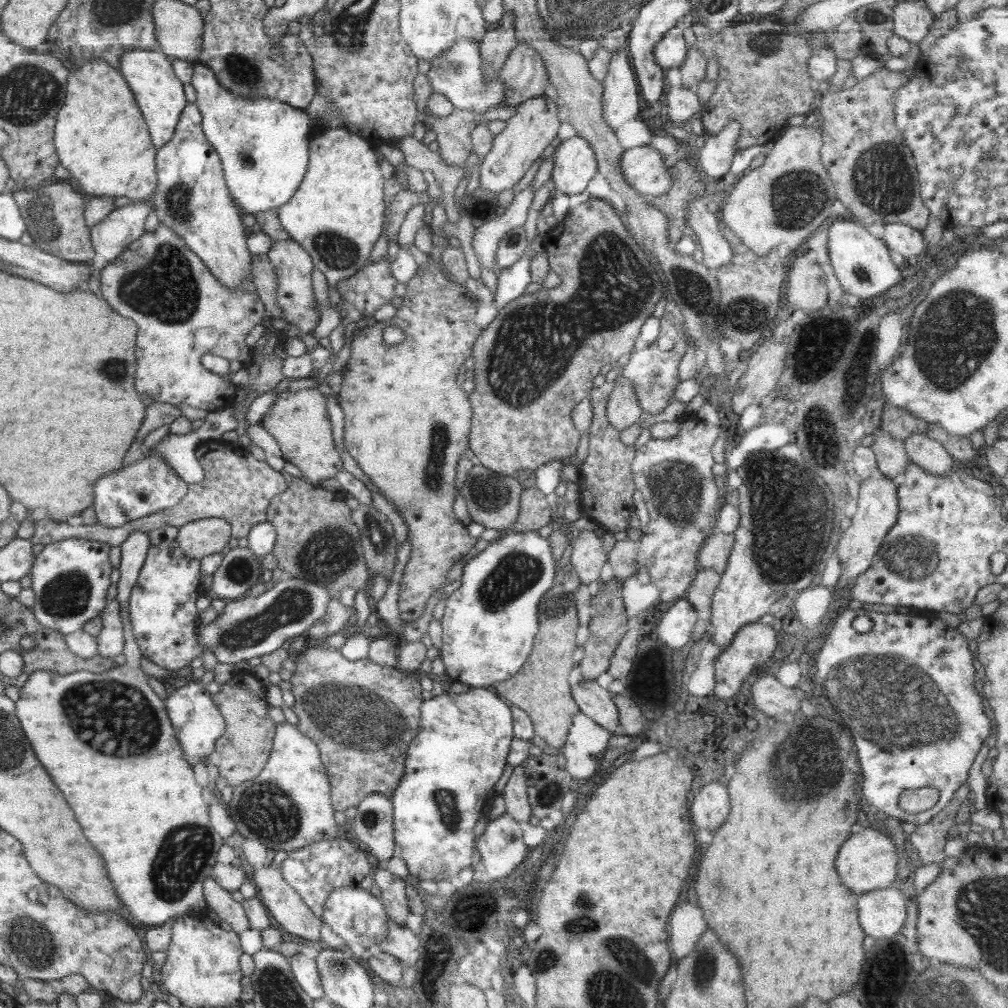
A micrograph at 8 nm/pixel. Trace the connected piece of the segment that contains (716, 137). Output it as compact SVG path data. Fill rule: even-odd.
M729 122L720 134L704 132L705 143L697 151L697 166L709 180L721 180L729 171L732 158L738 151L737 140L741 133L741 126L736 122Z

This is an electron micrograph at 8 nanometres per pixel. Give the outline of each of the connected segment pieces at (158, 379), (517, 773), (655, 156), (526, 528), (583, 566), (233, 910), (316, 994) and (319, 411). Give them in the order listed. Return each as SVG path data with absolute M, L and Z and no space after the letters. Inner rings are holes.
M159 224L156 230L145 231L122 251L118 259L97 273L100 278L98 294L112 310L132 320L139 329L135 343L135 387L142 399L148 396L153 401L174 407L185 404L208 413L233 406L238 387L232 383L230 375L251 364L252 349L245 340L256 325L268 323L264 304L252 280L242 281L234 291L230 291L174 231L163 224ZM204 354L226 358L230 362L230 375L220 376L206 369L200 362Z
M522 765L516 766L500 794L506 801L506 813L518 824L528 823L532 813L527 798L527 780Z
M653 146L625 149L619 167L626 182L639 194L659 197L667 193L672 186L669 168L664 167L662 154Z
M535 486L524 488L520 495L520 508L515 532L530 532L547 524L555 524L554 507L548 504L545 494Z
M594 527L581 531L572 544L571 561L582 584L601 579L601 570L607 560L606 546Z
M206 878L203 888L207 911L216 912L218 918L226 920L234 932L241 933L249 929L249 920L244 907L232 898L229 891L220 887L213 878Z
M301 952L288 959L291 971L300 988L303 988L303 991L312 999L326 998L315 959L308 958Z
M317 388L291 393L278 390L277 393L276 402L260 424L278 441L284 460L296 465L302 471L304 480L313 485L342 471L343 462L334 447L326 397Z

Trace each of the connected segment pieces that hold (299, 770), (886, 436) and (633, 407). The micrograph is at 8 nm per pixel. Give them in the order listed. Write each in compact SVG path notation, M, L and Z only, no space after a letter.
M288 722L277 723L267 764L256 778L246 780L235 787L228 810L236 823L237 831L244 839L255 839L270 850L284 850L284 852L291 853L315 842L343 836L343 829L334 818L336 811L332 807L330 798L330 782L326 768L320 759L320 751L310 738L298 730L297 725Z
M877 427L868 440L869 447L874 451L879 473L888 478L900 480L905 466L911 461L905 449L905 441L896 440L889 432Z
M616 380L616 386L607 397L608 422L621 432L636 424L644 414L632 384Z

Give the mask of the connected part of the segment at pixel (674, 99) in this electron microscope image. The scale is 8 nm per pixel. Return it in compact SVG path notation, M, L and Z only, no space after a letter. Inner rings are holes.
M667 86L668 116L677 124L688 126L688 119L702 110L698 95L685 86Z

